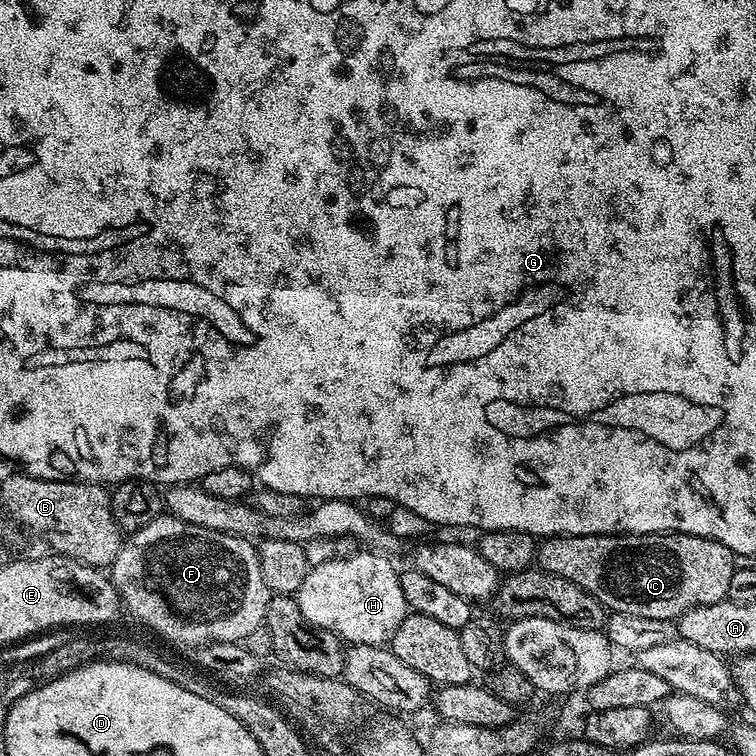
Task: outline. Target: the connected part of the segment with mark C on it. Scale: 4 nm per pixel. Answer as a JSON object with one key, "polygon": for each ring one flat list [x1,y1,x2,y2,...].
{"polygon":[[685,532,648,536,550,536,539,541,535,563,541,572,558,574,582,586,609,613,675,621,694,606,728,599,736,558,722,542]]}

